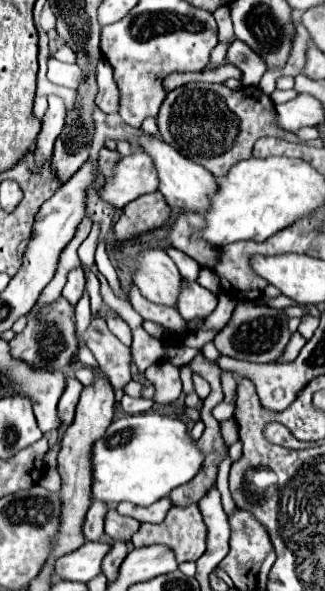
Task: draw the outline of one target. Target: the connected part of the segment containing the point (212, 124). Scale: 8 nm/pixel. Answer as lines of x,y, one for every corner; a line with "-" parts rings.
188,83
168,93
156,117
162,139
184,157
206,167
214,177
222,177
234,163
252,157
252,147
260,137
280,137
300,141
294,133
276,125
274,103
256,87
230,91
214,83

